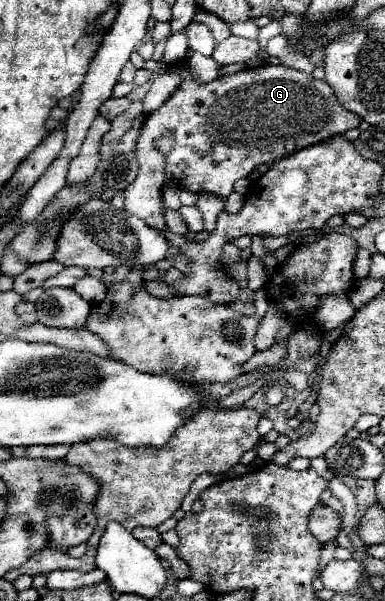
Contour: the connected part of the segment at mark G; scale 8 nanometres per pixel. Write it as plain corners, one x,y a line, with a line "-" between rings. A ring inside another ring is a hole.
177,61
169,69
179,69
183,83
145,119
137,139
139,173
125,195
147,195
147,189
159,189
151,191
151,195
161,195
161,181
169,175
179,187
193,193
227,197
233,193
233,183
247,177
257,165
355,129
361,123
355,113
339,105
325,81
317,81
309,73
287,65
243,69
205,85
193,81
185,61
-
165,131
175,133
175,147
169,157
153,149
153,141

